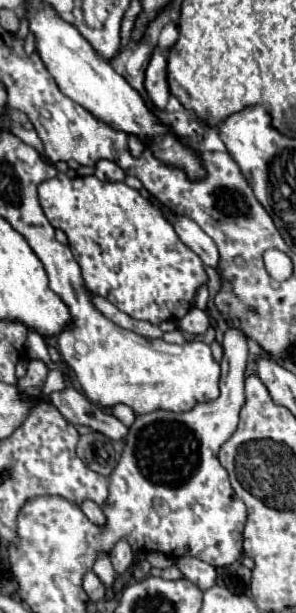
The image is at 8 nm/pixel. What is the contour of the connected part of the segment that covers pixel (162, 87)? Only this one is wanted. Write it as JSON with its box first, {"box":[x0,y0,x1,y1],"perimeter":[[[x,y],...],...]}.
{"box":[144,48,170,110],"perimeter":[[[156,48],[150,64],[146,68],[146,78],[144,78],[144,88],[148,92],[148,98],[158,110],[166,110],[166,102],[170,98],[168,82],[166,82],[166,58],[162,56],[162,50]]]}

